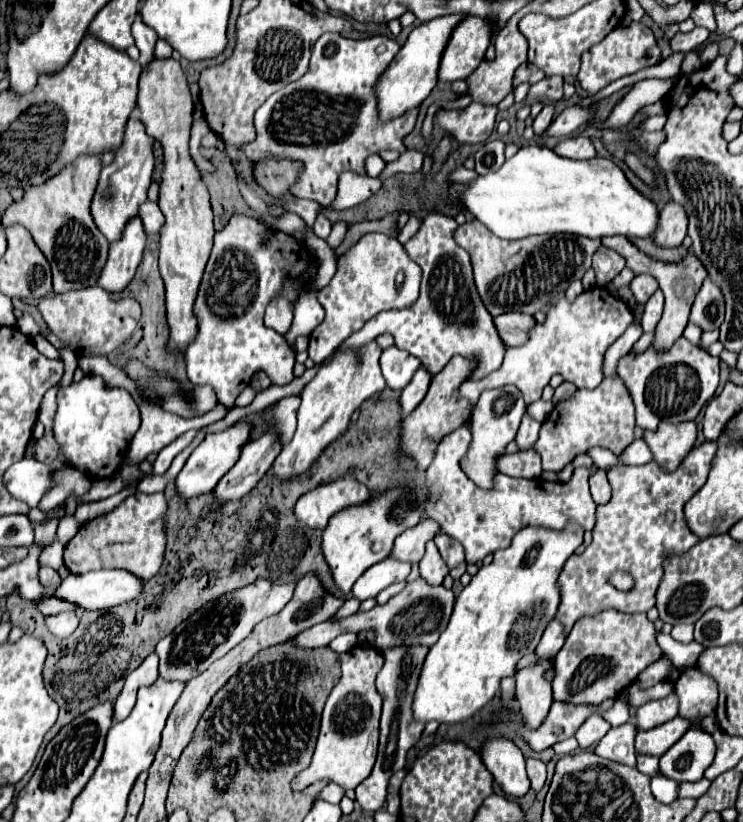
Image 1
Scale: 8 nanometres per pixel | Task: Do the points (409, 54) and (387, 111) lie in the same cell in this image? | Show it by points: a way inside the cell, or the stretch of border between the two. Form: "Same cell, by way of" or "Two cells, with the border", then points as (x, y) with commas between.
Same cell, by way of (404, 83)

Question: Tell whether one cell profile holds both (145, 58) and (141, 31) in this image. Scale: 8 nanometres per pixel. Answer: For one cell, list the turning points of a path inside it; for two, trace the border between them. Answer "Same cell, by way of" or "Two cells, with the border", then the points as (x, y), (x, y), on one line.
Same cell, by way of (144, 44)

